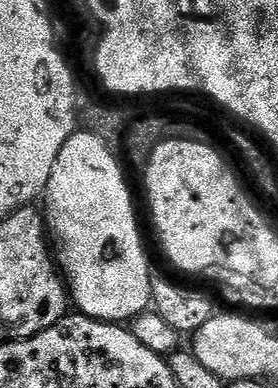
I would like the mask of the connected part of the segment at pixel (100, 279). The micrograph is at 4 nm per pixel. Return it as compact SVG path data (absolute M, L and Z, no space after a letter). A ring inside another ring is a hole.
M76 130L61 148L57 162L53 162L51 173L45 185L47 208L45 223L53 245L53 256L65 277L70 299L80 313L94 320L108 322L130 322L152 307L151 264L143 249L143 236L139 233L139 220L135 217L137 206L127 201L123 192L123 180L115 160L107 156L108 147L91 131Z

